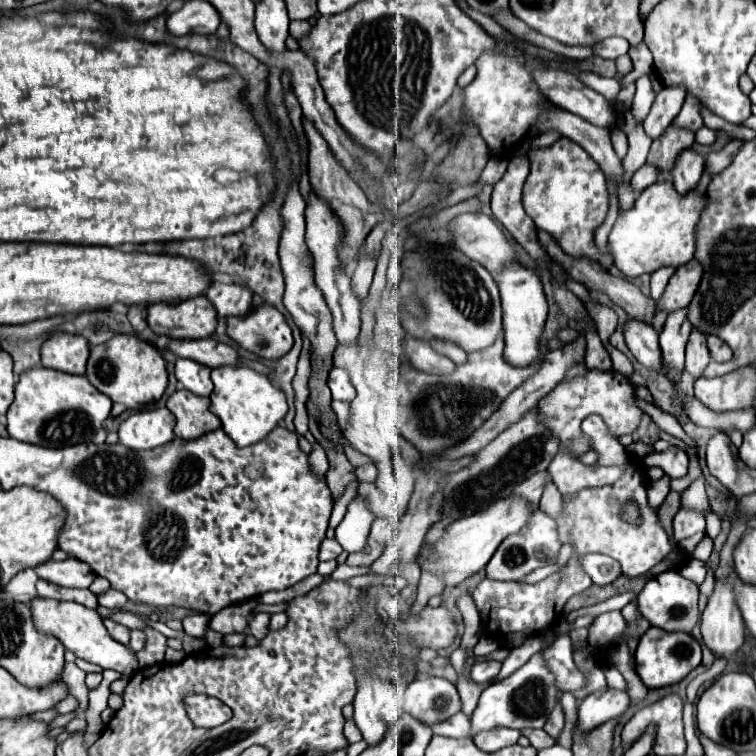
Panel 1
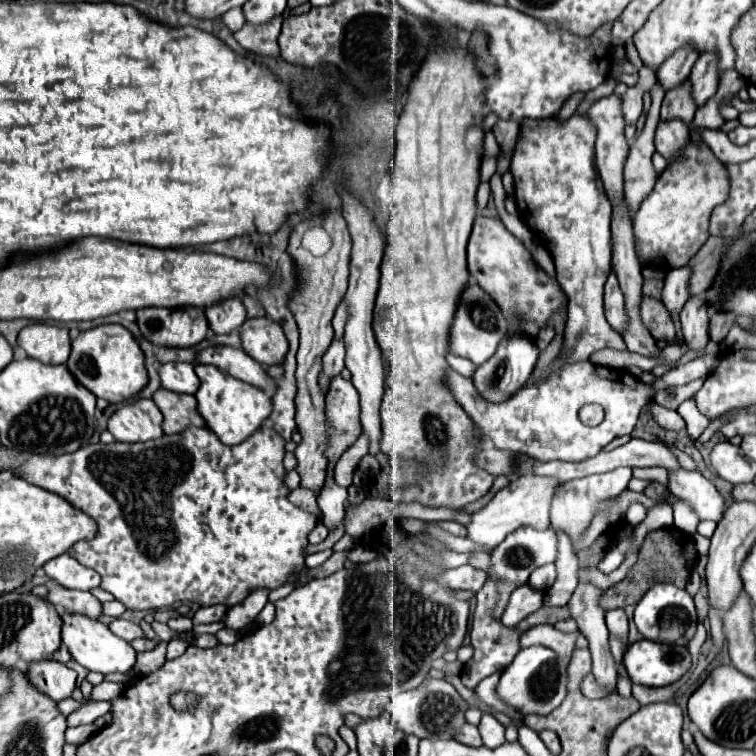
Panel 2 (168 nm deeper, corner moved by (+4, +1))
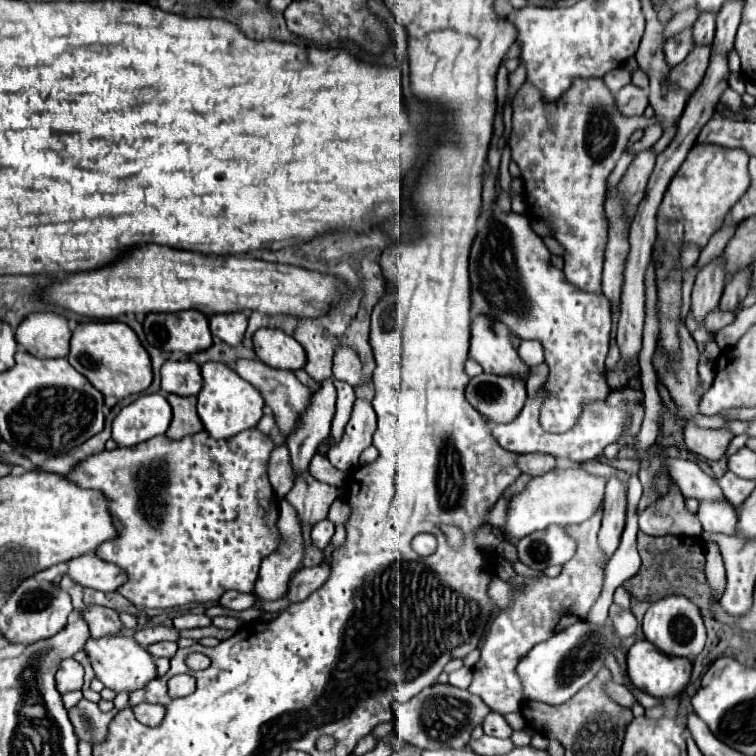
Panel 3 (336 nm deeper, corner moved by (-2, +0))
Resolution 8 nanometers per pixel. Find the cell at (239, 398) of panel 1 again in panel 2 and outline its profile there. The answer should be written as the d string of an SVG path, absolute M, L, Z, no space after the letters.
M196 364L194 370L202 382L196 392L198 414L204 418L206 428L212 430L222 444L232 446L232 444L244 442L270 416L272 402L264 390L260 390L252 384L246 384L242 380L236 380L236 378L220 372L216 366Z

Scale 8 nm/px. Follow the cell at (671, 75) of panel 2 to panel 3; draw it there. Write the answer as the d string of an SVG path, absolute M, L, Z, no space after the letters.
M702 13L692 25L692 43L694 45L712 45L714 39L714 13Z

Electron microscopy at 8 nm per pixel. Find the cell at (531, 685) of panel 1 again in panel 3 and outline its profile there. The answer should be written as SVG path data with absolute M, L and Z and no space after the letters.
M578 621L572 627L556 633L548 641L538 643L516 667L524 699L542 701L546 705L566 703L588 681L592 681L592 677L604 665L606 653L612 653L612 641L614 635L606 627L592 625L588 621Z

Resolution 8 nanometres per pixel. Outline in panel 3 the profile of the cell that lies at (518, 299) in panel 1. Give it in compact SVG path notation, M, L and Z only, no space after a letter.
M482 373L470 379L466 399L488 421L508 423L526 401L526 381L514 375Z

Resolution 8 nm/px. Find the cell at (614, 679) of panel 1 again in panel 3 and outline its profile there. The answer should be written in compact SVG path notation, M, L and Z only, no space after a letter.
M612 605L610 607L610 617L614 621L614 627L616 627L616 633L620 639L626 639L626 637L632 637L636 633L636 617L630 613L630 611L622 611L620 607Z

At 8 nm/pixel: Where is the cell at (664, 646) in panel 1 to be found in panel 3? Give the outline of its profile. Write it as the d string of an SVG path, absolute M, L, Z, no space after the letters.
M636 641L630 651L628 651L628 677L630 681L644 693L652 695L652 697L658 697L658 699L664 699L664 697L672 697L672 695L678 695L688 679L690 679L690 673L692 673L692 663L690 659L686 657L674 657L674 655L666 655L662 653L660 649L656 649L650 641Z

